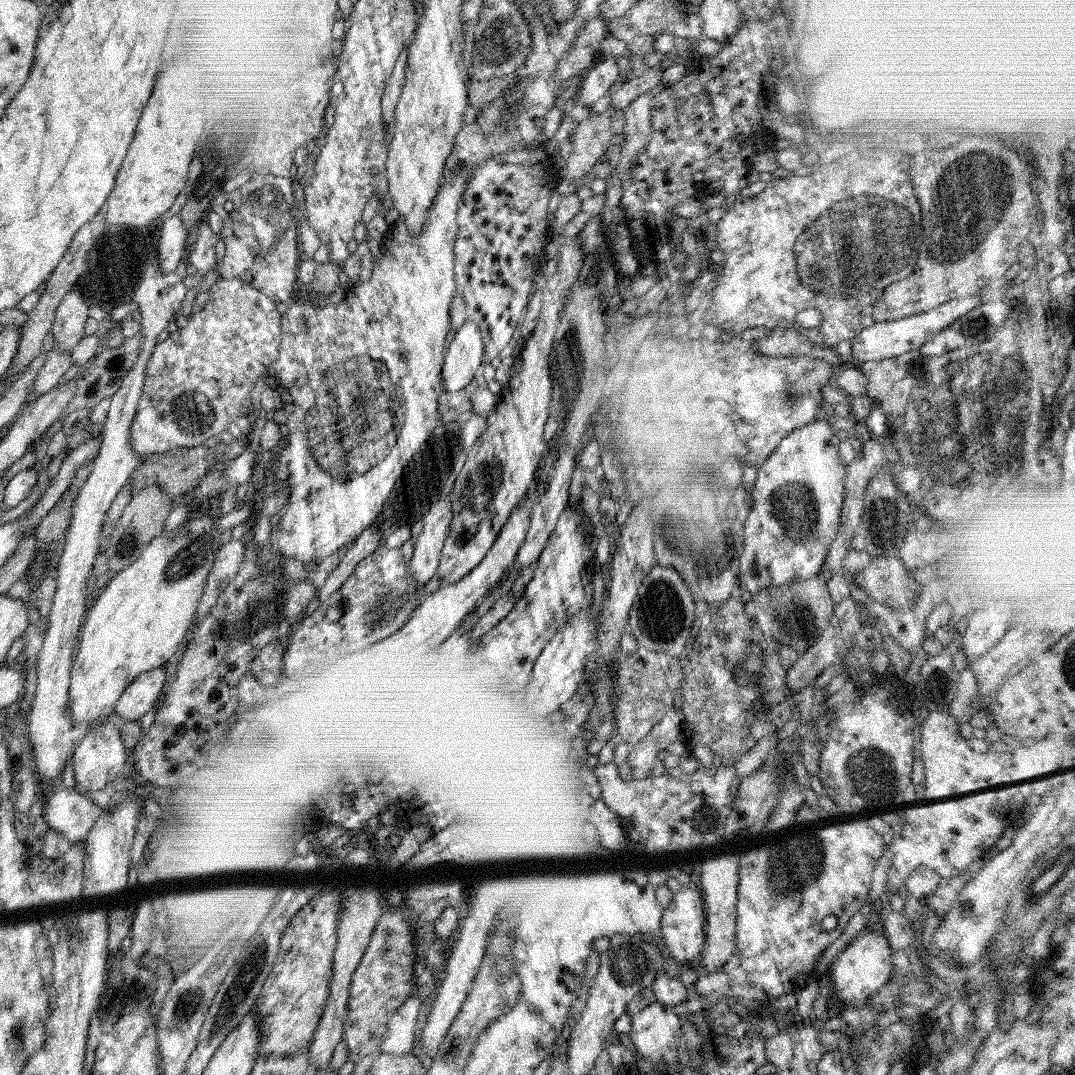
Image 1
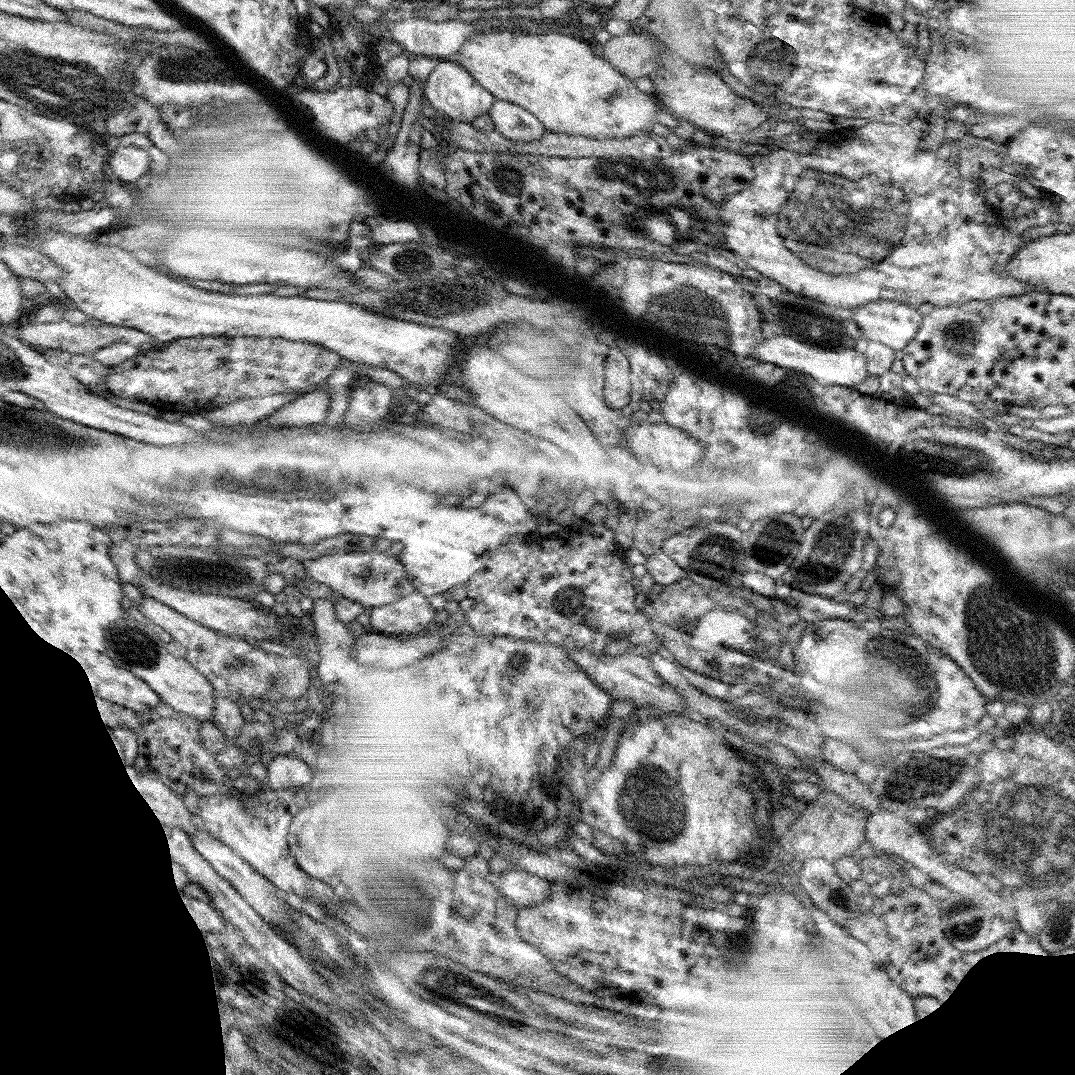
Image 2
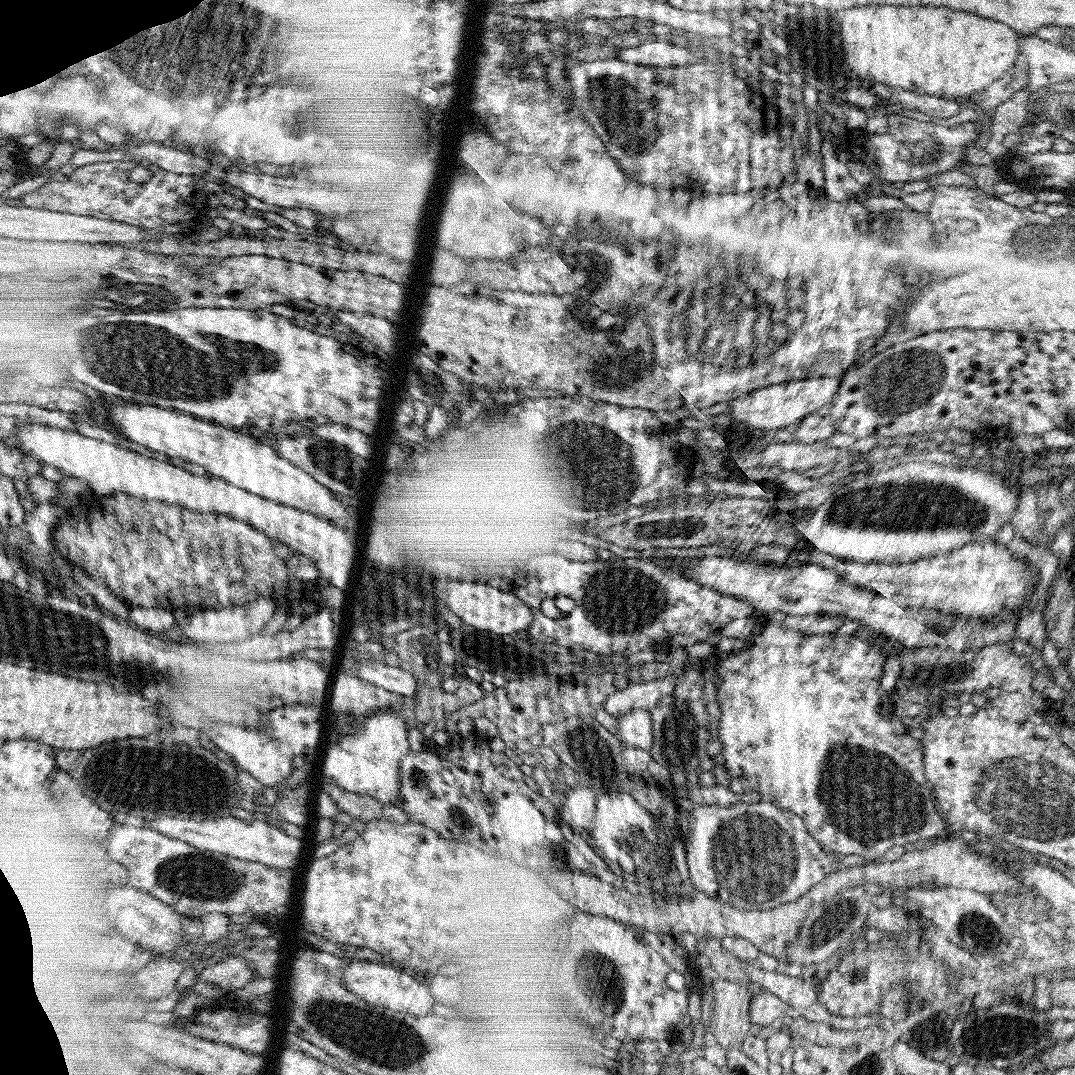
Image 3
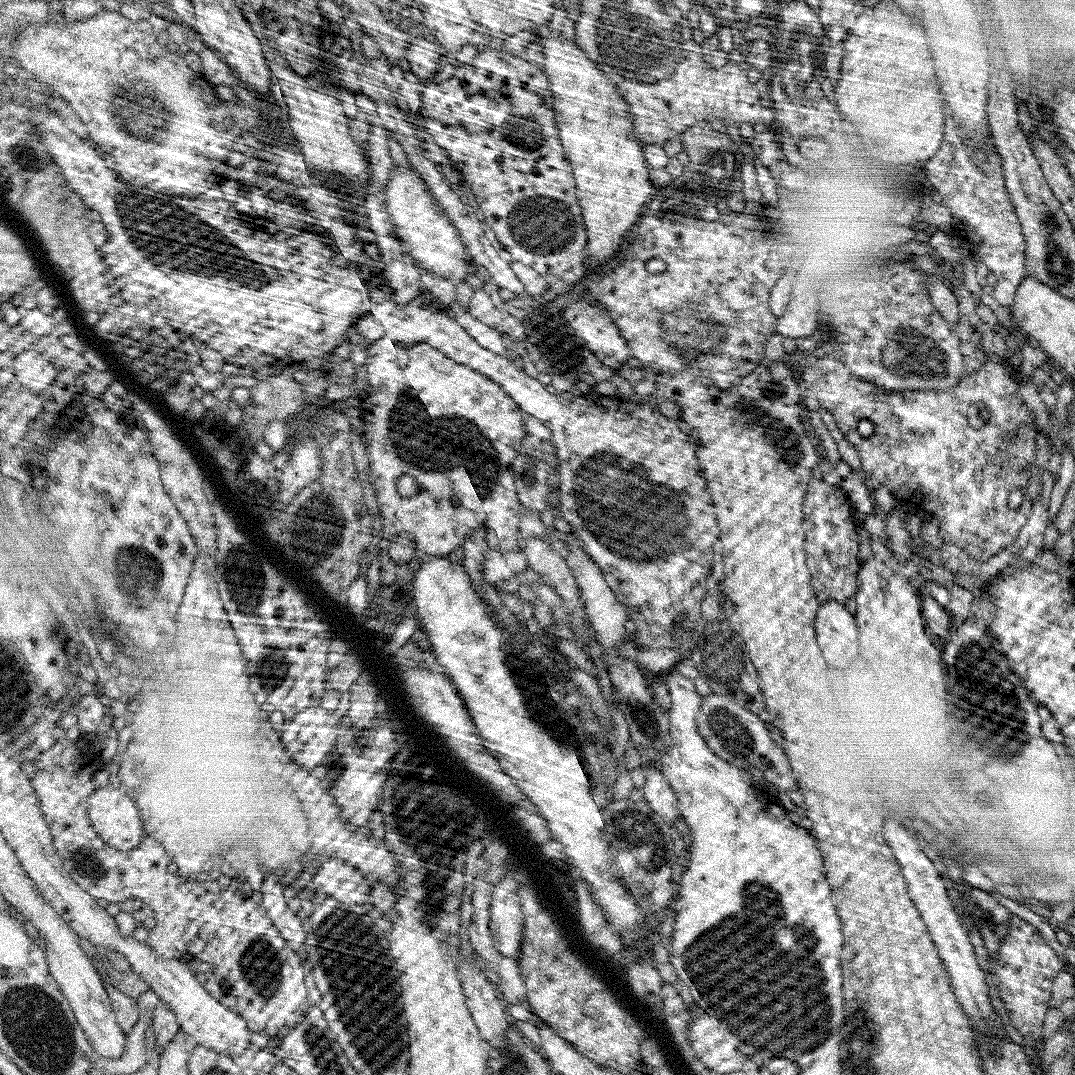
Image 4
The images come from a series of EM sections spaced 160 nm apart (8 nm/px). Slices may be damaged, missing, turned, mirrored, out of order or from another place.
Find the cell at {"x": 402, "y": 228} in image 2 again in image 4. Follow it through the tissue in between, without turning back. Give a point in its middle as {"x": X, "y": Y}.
{"x": 658, "y": 795}

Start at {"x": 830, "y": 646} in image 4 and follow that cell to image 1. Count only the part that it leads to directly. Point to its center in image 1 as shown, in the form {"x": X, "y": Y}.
{"x": 144, "y": 692}

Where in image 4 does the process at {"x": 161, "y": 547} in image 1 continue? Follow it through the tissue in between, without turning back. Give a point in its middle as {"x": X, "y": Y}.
{"x": 889, "y": 631}

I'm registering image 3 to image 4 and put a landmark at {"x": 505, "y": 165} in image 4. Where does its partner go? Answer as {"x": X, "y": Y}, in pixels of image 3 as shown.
{"x": 986, "y": 382}

